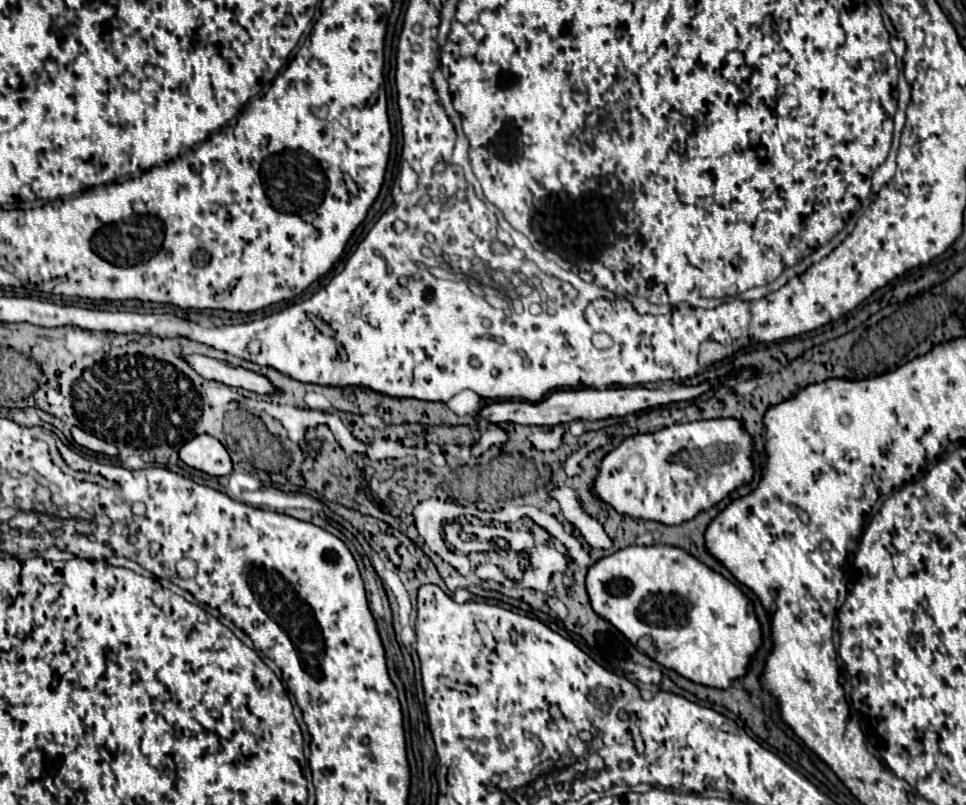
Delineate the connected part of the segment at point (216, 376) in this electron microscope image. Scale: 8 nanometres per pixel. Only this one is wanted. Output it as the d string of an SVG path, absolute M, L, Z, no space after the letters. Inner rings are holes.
M184 354L182 358L206 380L222 382L222 384L234 386L234 388L252 390L258 394L270 394L274 390L274 386L264 376L244 370L244 368L236 368L228 362L214 360L214 358L202 356L202 354Z

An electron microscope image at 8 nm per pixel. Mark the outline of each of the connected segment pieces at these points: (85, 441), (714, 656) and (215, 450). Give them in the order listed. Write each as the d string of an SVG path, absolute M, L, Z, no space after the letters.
M76 426L72 428L72 438L74 438L80 446L84 446L84 448L88 448L88 450L92 450L92 452L100 452L100 454L108 454L108 456L116 456L116 454L118 454L118 448L116 448L116 446L112 446L112 444L108 444L108 442L104 442L104 440L98 440L96 436L92 436L92 434L76 428Z
M628 546L604 556L588 568L586 590L592 610L618 628L630 644L636 644L642 636L650 636L654 644L654 654L650 654L650 658L696 684L728 688L746 674L748 662L762 644L752 602L742 590L676 546Z
M200 434L180 448L180 458L210 476L226 476L232 472L232 460L226 448L212 436Z

